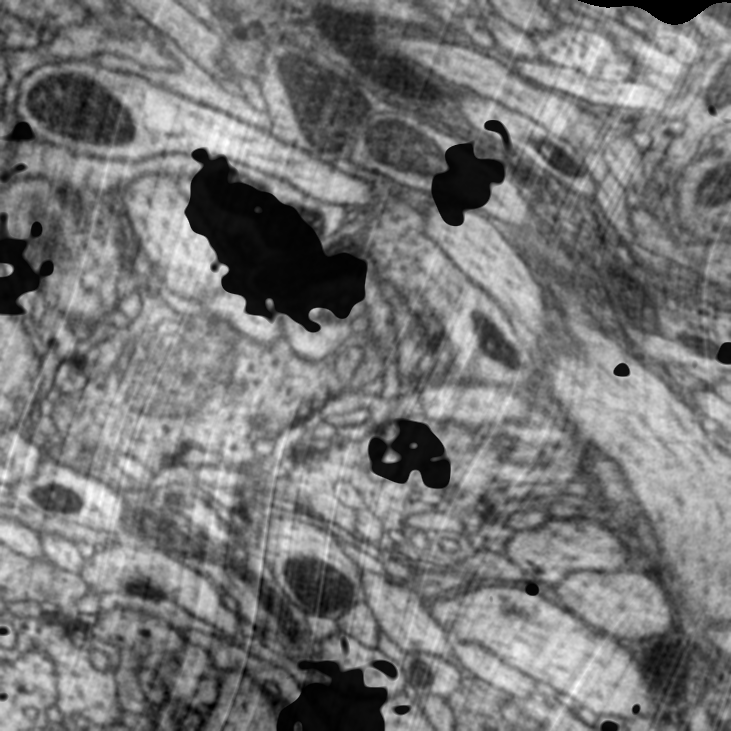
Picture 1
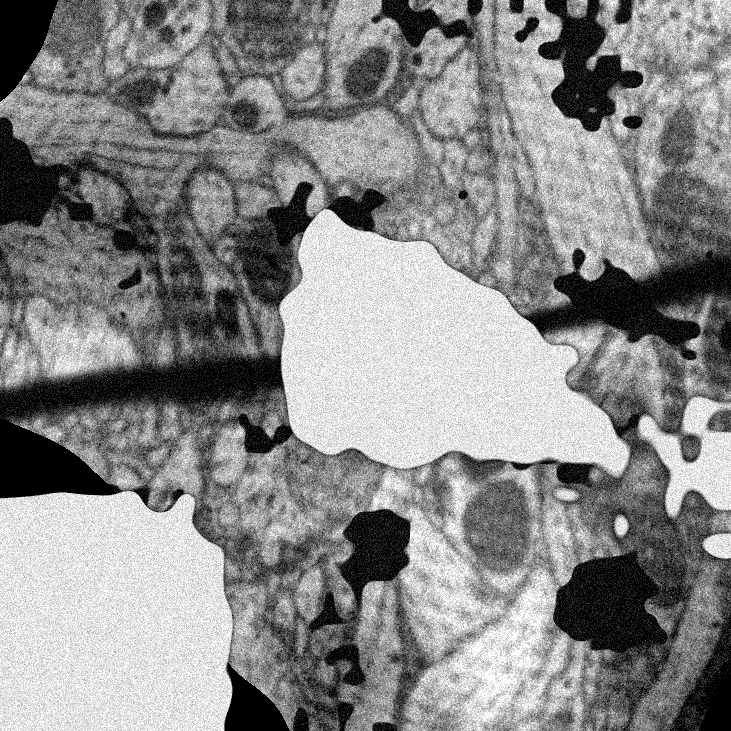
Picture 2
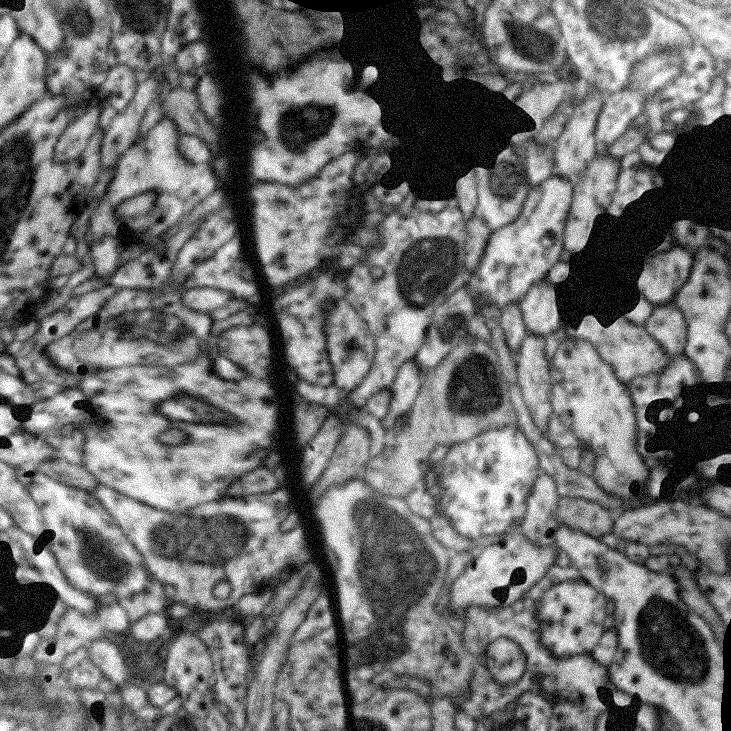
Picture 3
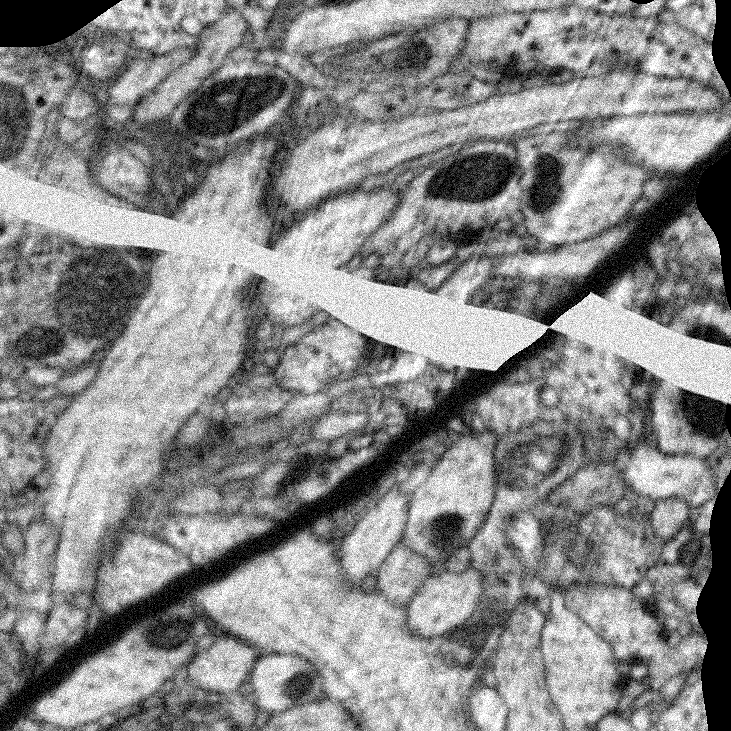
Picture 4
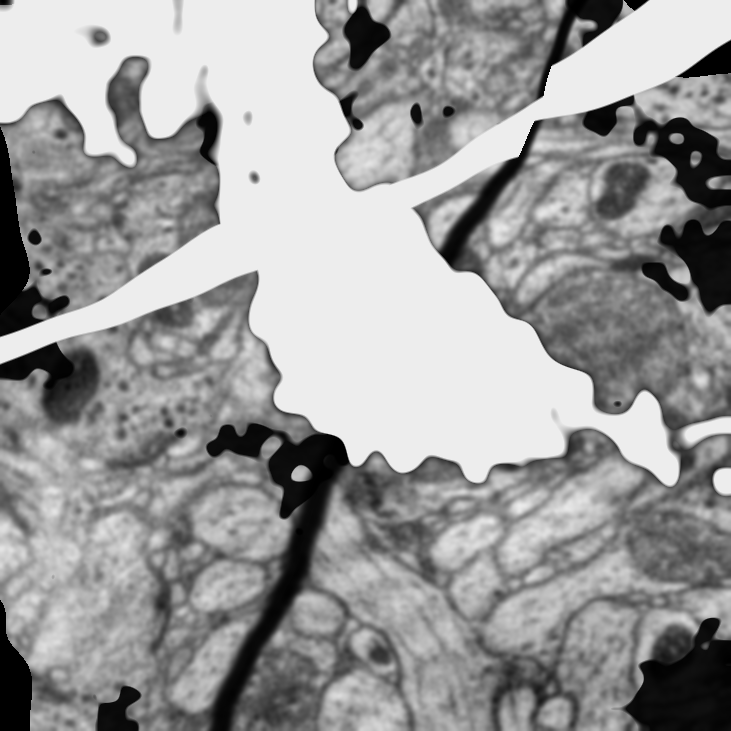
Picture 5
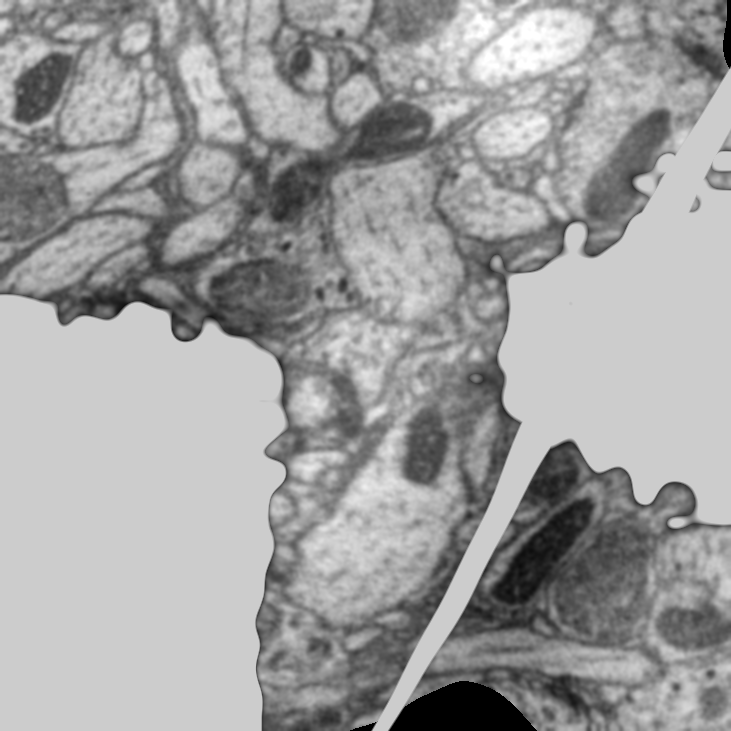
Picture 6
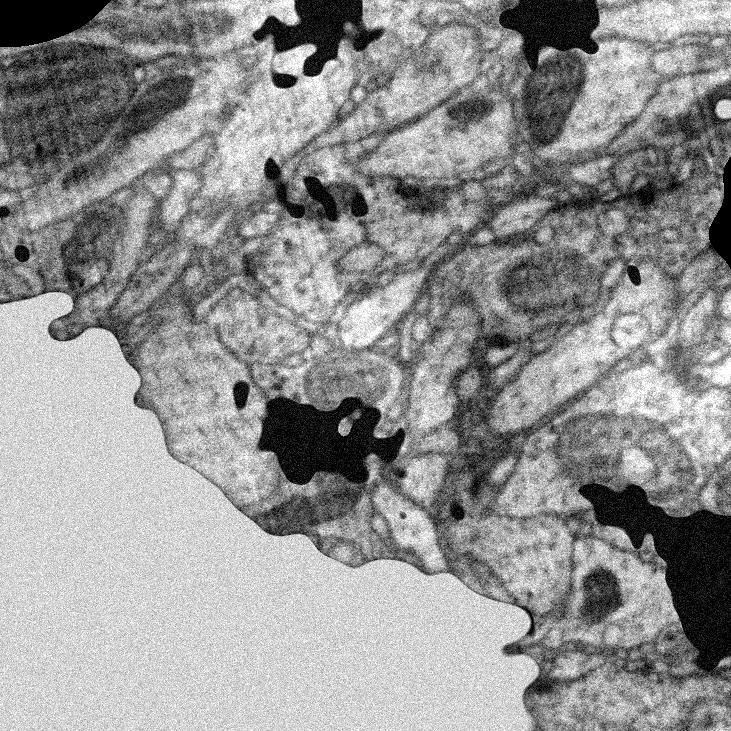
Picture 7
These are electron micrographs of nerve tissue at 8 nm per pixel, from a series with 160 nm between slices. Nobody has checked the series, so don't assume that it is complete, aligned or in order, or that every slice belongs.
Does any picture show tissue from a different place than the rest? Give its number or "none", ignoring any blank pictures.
3

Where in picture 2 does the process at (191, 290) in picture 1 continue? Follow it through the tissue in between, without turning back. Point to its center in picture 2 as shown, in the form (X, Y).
(440, 588)

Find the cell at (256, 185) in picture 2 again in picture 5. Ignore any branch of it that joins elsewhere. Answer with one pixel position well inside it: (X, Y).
(476, 590)

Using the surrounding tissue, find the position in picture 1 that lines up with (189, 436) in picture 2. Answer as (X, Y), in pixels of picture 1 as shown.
(100, 503)

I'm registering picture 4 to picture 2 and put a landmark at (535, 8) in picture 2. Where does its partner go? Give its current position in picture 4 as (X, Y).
(41, 561)

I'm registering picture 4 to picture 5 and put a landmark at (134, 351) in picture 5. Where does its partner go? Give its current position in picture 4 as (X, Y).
(4, 388)

